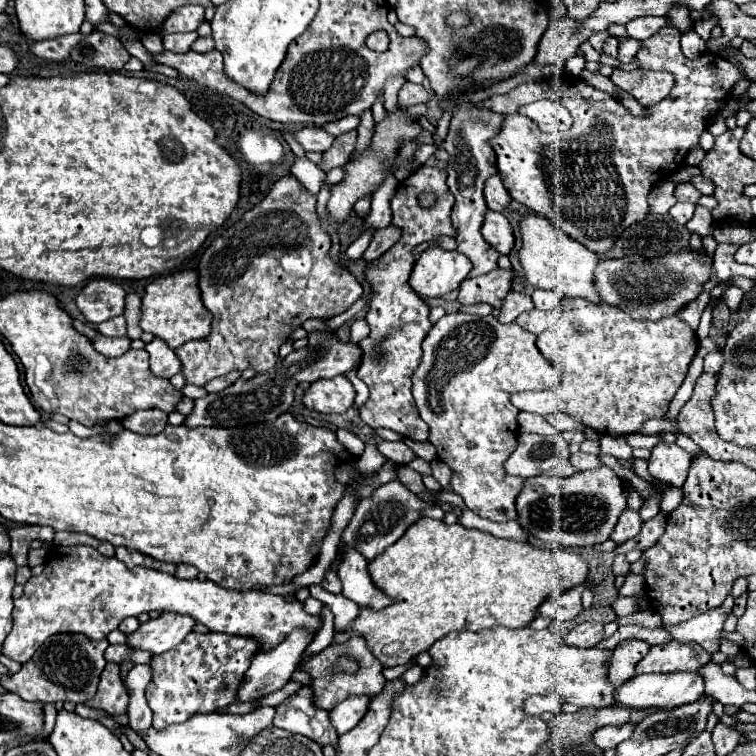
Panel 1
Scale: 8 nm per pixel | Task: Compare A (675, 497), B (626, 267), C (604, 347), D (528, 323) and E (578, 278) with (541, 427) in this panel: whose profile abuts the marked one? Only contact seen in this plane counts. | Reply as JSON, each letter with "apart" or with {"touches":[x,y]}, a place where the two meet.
{"A":"apart","B":"apart","C":{"touches":[533,412]},"D":"apart","E":"apart"}

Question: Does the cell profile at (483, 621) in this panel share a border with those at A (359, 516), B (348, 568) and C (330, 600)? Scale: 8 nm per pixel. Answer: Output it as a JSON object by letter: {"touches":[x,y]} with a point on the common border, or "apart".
{"A":{"touches":[396,541]},"B":{"touches":[382,592]},"C":{"touches":[355,618]}}

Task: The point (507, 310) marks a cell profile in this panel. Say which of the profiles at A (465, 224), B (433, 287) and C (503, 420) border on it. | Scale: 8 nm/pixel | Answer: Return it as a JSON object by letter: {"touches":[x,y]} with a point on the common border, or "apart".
{"A":"apart","B":"apart","C":{"touches":[503,322]}}

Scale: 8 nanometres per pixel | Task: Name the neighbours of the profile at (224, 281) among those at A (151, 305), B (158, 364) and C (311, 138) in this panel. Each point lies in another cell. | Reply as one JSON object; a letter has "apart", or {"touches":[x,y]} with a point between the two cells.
{"A":{"touches":[206,308]},"B":{"touches":[178,360]},"C":"apart"}

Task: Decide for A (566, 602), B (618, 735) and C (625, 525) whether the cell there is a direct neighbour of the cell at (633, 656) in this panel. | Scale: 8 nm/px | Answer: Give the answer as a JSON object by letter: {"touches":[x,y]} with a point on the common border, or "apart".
{"A":"apart","B":"apart","C":"apart"}

